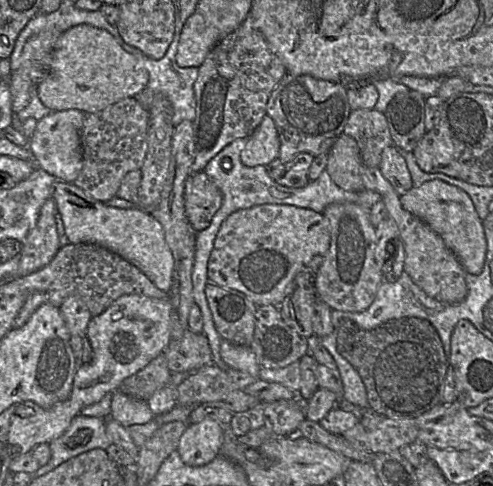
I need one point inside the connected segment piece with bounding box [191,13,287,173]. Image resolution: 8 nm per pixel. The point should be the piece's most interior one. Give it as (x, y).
(235, 81)

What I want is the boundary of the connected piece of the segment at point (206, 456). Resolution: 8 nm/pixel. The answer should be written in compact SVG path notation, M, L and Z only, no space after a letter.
M211 419L188 424L176 451L187 465L206 465L221 454L223 434L224 427Z

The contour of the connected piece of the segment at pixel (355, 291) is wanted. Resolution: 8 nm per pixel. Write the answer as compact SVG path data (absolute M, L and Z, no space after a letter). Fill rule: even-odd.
M353 202L335 203L322 212L329 223L330 247L313 276L318 298L331 310L358 313L374 301L383 274L375 261L376 234L369 211Z

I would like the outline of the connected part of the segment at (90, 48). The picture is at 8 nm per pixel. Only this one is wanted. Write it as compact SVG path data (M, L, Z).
M79 24L63 32L58 39L49 71L38 83L38 96L52 111L77 109L94 113L124 98L135 98L147 86L148 80L146 68L108 31Z

